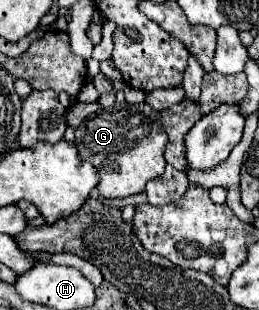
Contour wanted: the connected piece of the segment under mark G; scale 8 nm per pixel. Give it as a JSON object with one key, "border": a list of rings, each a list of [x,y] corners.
{"border":[[[116,104],[114,108],[100,108],[100,112],[94,112],[94,116],[88,116],[78,128],[76,128],[76,146],[78,154],[82,160],[90,162],[98,172],[100,172],[100,184],[98,192],[104,198],[124,198],[132,196],[144,190],[146,182],[162,176],[166,160],[164,160],[164,150],[166,150],[166,132],[160,122],[160,112],[150,108],[148,104]]]}

